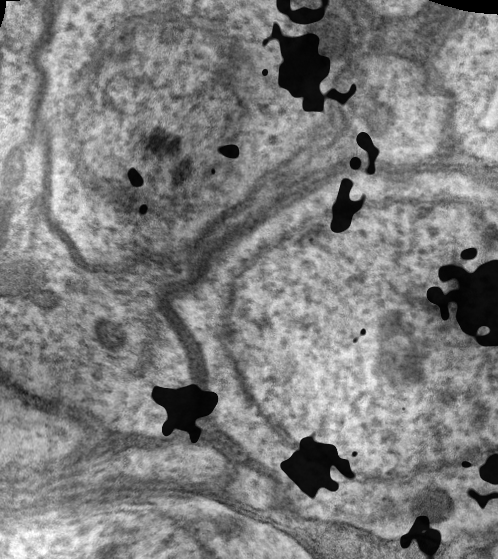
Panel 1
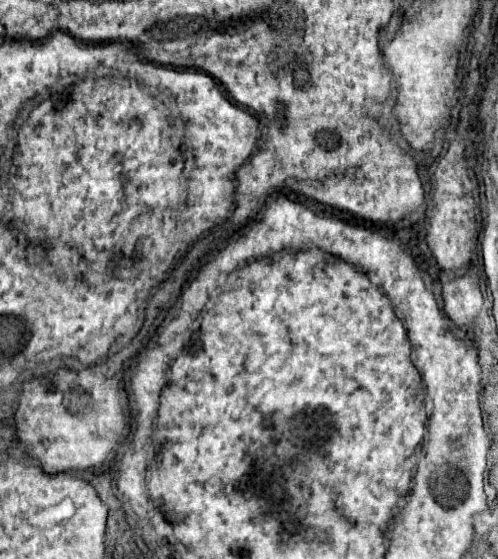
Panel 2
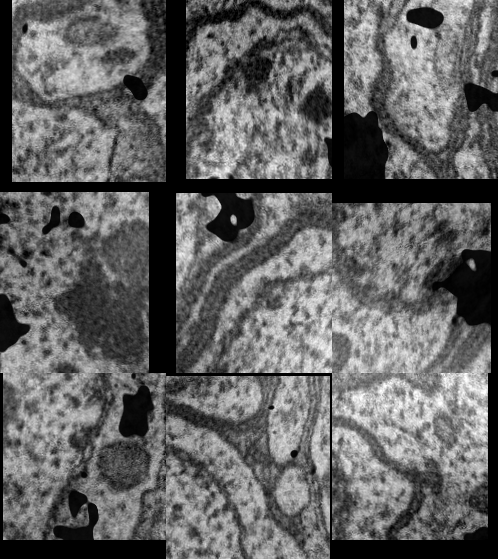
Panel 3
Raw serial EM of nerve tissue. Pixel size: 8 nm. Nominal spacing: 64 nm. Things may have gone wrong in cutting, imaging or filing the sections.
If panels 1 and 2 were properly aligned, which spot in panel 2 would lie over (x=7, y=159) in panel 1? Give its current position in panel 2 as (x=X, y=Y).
(x=154, y=24)

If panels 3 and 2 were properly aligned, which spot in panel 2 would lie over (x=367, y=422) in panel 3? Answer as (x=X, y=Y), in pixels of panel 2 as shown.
(x=221, y=69)

